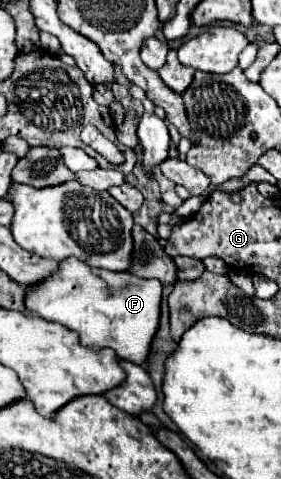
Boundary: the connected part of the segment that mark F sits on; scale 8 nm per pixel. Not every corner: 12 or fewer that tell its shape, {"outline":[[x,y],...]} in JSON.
{"outline":[[75,257],[27,311],[145,365],[161,283]]}

